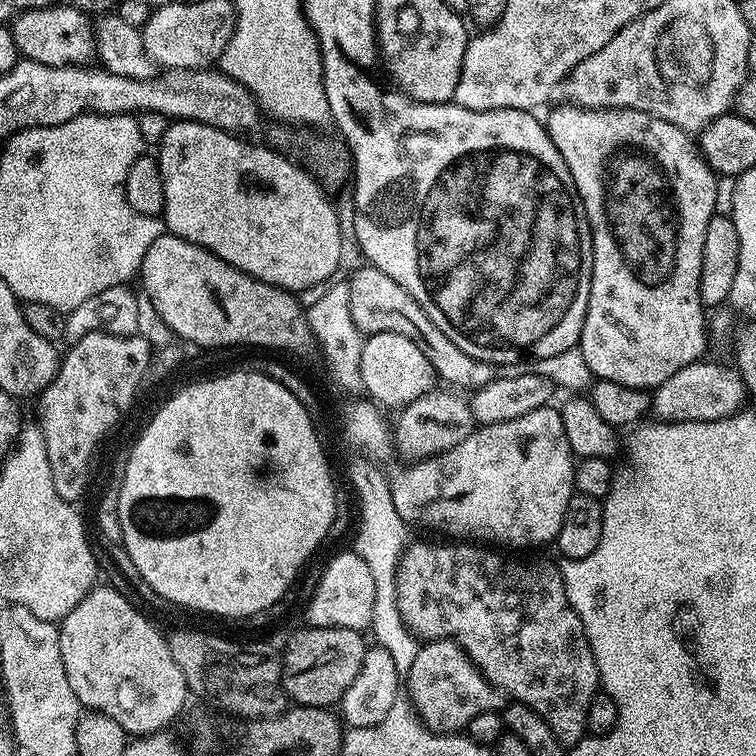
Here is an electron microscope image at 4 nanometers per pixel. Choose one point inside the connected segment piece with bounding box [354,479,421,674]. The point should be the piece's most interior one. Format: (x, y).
(383, 535)

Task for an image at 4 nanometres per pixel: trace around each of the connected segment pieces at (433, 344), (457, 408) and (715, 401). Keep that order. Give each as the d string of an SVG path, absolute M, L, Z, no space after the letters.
M371 266L363 267L358 269L347 283L350 292L350 314L353 315L354 325L365 337L393 332L410 338L410 342L414 342L418 350L426 354L437 377L441 381L449 380L450 383L457 384L452 385L457 389L475 390L493 380L493 365L485 360L470 358L470 354L458 350L458 346L454 346L454 342L450 342L450 338L446 338L446 334L442 334L442 330L434 326L434 322L430 322L430 314L426 314L426 310L422 310L422 306L414 302L410 293L402 290L402 286L398 286L398 282L390 278L390 274L382 274L382 270Z
M433 390L414 398L414 402L405 404L399 409L397 420L394 420L394 444L408 455L408 458L436 456L440 452L448 452L461 444L477 427L472 417L472 405L455 391L440 392Z
M697 362L682 366L678 374L670 374L666 382L657 386L650 396L650 412L657 421L675 422L677 420L717 420L733 416L746 404L744 379L735 367L724 364L704 364Z

